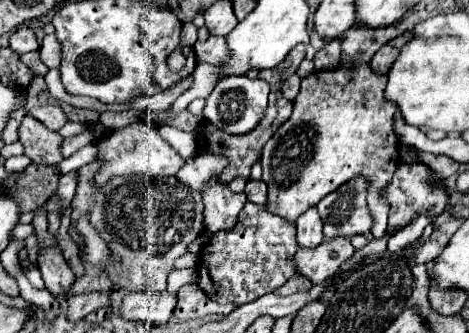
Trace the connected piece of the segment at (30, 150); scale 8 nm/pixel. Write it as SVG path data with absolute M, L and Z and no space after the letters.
M26 115L18 133L20 133L20 143L24 145L24 153L26 157L30 157L32 163L58 165L64 159L60 153L62 137L56 131L42 127L42 123L38 123L36 119L30 119Z

